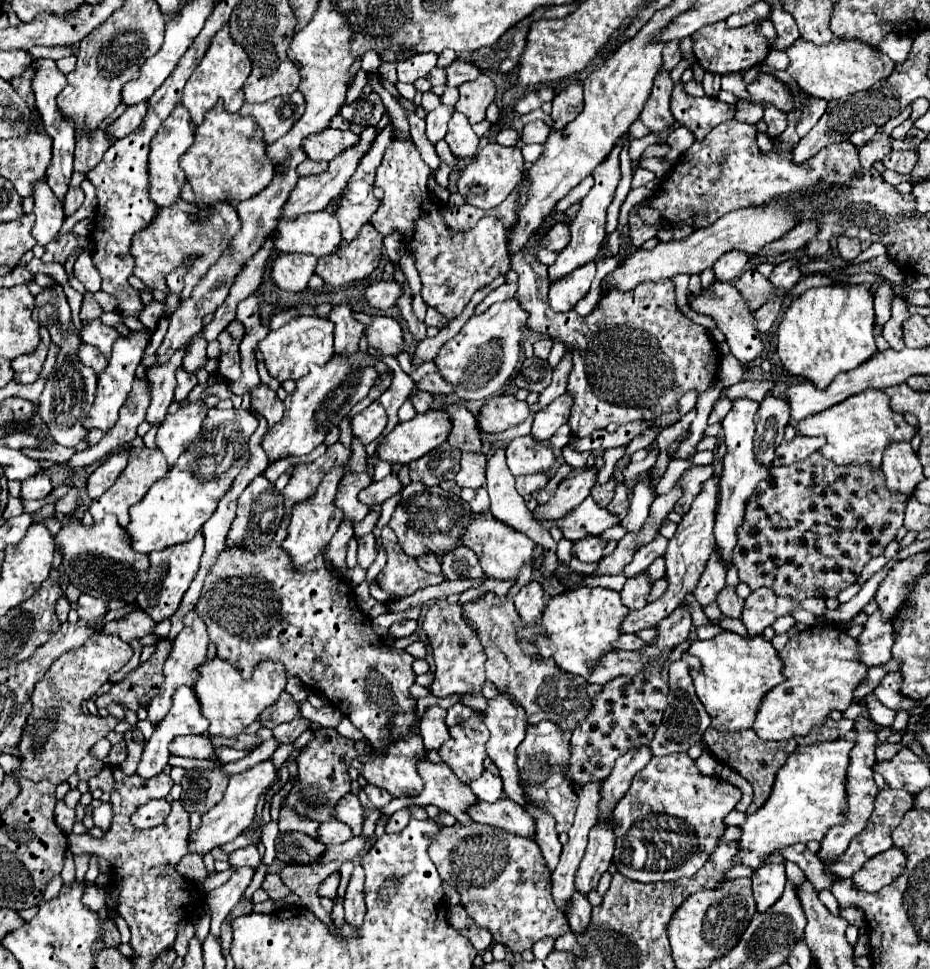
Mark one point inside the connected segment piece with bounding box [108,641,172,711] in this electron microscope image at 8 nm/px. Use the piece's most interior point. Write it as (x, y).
(139, 686)

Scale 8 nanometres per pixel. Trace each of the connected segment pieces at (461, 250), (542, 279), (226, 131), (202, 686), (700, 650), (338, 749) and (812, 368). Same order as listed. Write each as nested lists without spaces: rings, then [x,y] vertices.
[[[394,127],[394,139],[386,147],[380,167],[376,169],[374,185],[384,191],[384,199],[370,223],[382,235],[398,231],[404,237],[406,249],[416,261],[416,269],[422,277],[422,297],[426,305],[440,311],[446,319],[454,319],[468,305],[474,291],[488,285],[498,275],[510,269],[510,257],[506,253],[504,227],[496,217],[484,217],[478,225],[466,233],[450,233],[442,221],[440,205],[430,199],[426,181],[430,167],[422,161],[412,141],[400,139]]]
[[[512,255],[512,269],[520,275],[516,299],[528,313],[526,327],[534,333],[550,335],[552,341],[564,343],[566,351],[572,353],[572,371],[568,375],[566,393],[572,397],[568,425],[576,437],[588,437],[592,431],[604,429],[608,423],[628,423],[646,419],[652,421],[652,427],[672,425],[678,417],[680,397],[690,389],[702,393],[716,381],[720,353],[714,341],[708,337],[708,331],[692,323],[678,311],[674,283],[670,279],[642,283],[630,293],[610,291],[598,301],[590,315],[580,317],[576,311],[556,313],[548,307],[548,267],[542,265],[534,255]]]
[[[222,101],[216,103],[214,109],[208,111],[204,121],[194,129],[194,143],[180,161],[182,171],[186,173],[186,181],[190,183],[196,205],[206,209],[216,201],[240,203],[260,193],[274,175],[274,165],[266,155],[266,145],[262,143],[262,131],[250,117],[242,117],[240,113],[228,113]]]
[[[218,657],[206,659],[206,663],[202,663],[202,669],[198,671],[198,679],[192,685],[198,697],[198,703],[202,707],[202,713],[210,721],[208,733],[222,735],[222,737],[240,735],[250,723],[258,719],[258,715],[266,707],[270,707],[280,697],[284,687],[286,687],[286,671],[282,663],[274,663],[266,659],[264,663],[258,663],[254,667],[254,673],[250,679],[244,679],[232,663],[226,663]]]
[[[722,631],[708,641],[692,641],[688,653],[700,659],[700,669],[692,671],[696,695],[706,707],[712,727],[718,731],[750,729],[762,697],[784,681],[776,649],[762,635],[744,639],[732,631]]]
[[[320,727],[318,731],[314,731],[314,739],[306,745],[306,749],[296,759],[300,783],[296,783],[292,787],[284,805],[294,807],[300,815],[310,817],[318,823],[332,819],[334,805],[350,791],[348,765],[356,757],[358,757],[358,753],[356,753],[354,743],[350,739],[342,737],[336,729]]]
[[[870,283],[806,289],[804,295],[798,295],[782,315],[776,345],[778,357],[790,373],[812,381],[818,389],[824,389],[836,375],[856,369],[876,353],[872,329],[874,295]]]

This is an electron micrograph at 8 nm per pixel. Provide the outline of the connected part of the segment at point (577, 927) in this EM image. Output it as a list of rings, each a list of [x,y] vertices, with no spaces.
[[[574,893],[572,895],[572,909],[568,913],[568,925],[570,925],[570,931],[574,935],[582,935],[590,923],[590,903],[584,895],[580,893]]]

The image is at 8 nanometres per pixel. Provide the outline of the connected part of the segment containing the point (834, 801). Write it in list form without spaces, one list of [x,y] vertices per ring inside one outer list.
[[[850,731],[836,741],[798,745],[796,751],[788,755],[786,763],[776,773],[776,781],[766,803],[756,813],[746,815],[746,821],[740,825],[742,835],[736,839],[738,855],[734,857],[734,865],[758,869],[764,865],[768,855],[774,855],[794,843],[820,841],[832,825],[844,823],[846,769],[854,739],[856,733]]]

